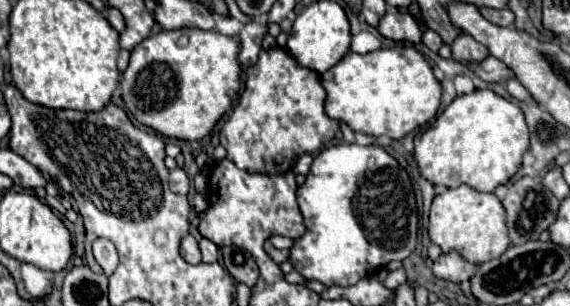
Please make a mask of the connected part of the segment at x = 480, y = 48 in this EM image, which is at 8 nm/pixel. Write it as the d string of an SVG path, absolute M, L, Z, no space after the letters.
M462 33L454 43L452 43L452 59L460 61L460 63L480 63L488 57L488 49L484 45L480 45L476 39L472 39L470 35Z

